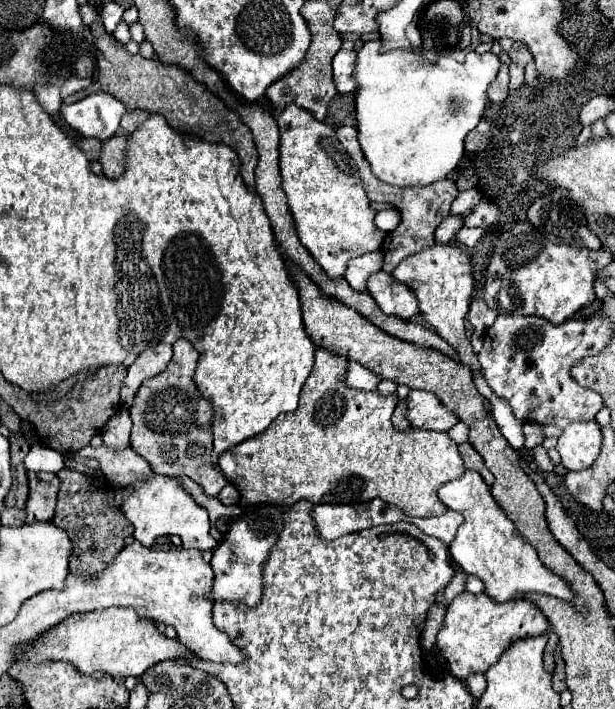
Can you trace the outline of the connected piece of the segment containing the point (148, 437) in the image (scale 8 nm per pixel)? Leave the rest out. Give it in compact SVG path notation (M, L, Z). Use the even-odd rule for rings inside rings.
M177 339L173 343L173 359L167 369L151 379L147 379L129 409L133 419L131 447L143 459L147 459L155 473L159 475L187 475L191 477L205 495L217 497L217 493L227 485L225 475L215 469L211 461L211 421L213 407L195 387L193 371L197 367L199 353L187 339Z

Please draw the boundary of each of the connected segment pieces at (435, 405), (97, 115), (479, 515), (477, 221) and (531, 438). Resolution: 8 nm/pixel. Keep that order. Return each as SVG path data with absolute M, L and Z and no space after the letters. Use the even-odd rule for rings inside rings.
M409 391L407 395L407 419L417 429L449 431L459 419L447 411L441 401L427 391Z
M103 91L91 93L77 103L61 105L61 115L71 129L83 137L97 137L99 141L117 133L123 113L125 105Z
M465 471L459 479L445 483L439 489L439 499L465 517L449 551L455 563L469 575L479 577L485 583L485 593L495 601L511 601L517 593L547 593L565 601L573 601L575 595L569 585L553 575L537 557L537 551L519 535L515 525L505 517L501 507L491 497L489 485L477 471Z
M483 201L473 209L471 215L467 215L463 219L463 225L465 227L483 227L483 229L487 229L489 225L493 225L497 221L497 217L499 217L497 205L493 205L491 201Z
M525 423L523 425L523 435L525 435L525 447L527 449L533 449L533 445L539 445L545 439L541 429L543 427L537 425L537 423Z

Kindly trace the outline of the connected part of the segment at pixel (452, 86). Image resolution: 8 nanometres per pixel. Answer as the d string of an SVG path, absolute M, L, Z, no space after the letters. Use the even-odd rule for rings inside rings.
M379 41L363 43L363 47L357 51L353 73L357 83L355 113L359 143L375 177L397 187L425 187L445 179L463 159L463 143L467 133L475 129L483 117L485 105L489 103L487 87L497 77L499 65L499 57L491 51L481 55L469 51L465 63L459 63L449 55L439 55L435 63L429 63L415 49L393 49L381 53Z

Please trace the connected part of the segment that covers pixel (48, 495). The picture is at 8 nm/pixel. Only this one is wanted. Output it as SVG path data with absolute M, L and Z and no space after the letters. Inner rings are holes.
M29 473L29 501L25 505L25 523L51 521L59 491L59 477L55 473Z

